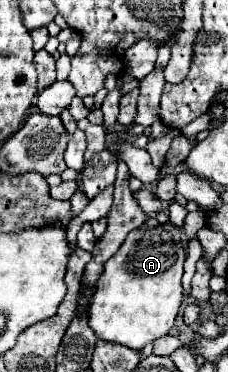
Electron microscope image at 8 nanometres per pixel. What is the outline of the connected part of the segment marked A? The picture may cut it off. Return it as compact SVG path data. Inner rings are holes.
M148 217L142 227L134 229L118 253L106 261L104 273L96 281L88 317L96 337L140 351L146 343L168 335L182 305L184 259L180 229L172 223L158 223L154 217Z

